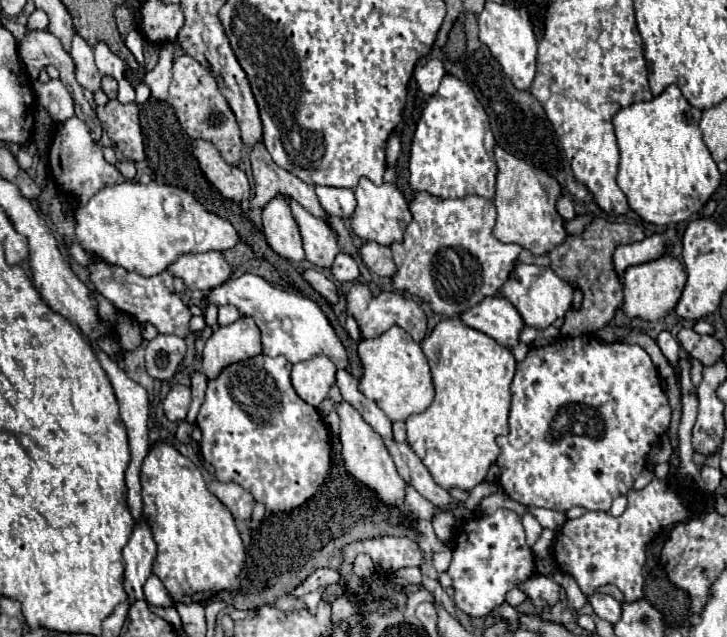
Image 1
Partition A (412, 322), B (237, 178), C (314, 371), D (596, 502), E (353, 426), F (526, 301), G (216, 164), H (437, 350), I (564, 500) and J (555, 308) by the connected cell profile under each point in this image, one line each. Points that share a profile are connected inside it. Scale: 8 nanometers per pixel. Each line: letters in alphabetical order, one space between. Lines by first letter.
A
B G
C
D I
E
F J
H

